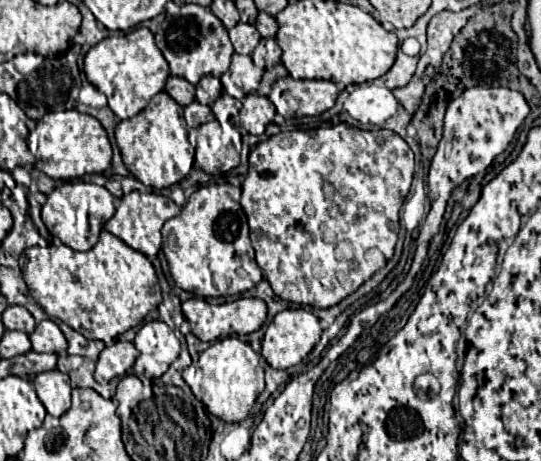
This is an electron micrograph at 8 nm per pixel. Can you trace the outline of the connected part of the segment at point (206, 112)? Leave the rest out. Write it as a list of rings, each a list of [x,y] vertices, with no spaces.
[[[198,101],[190,103],[184,107],[184,119],[186,119],[186,125],[188,127],[198,127],[202,123],[208,123],[214,119],[214,113],[208,105],[200,105]]]

